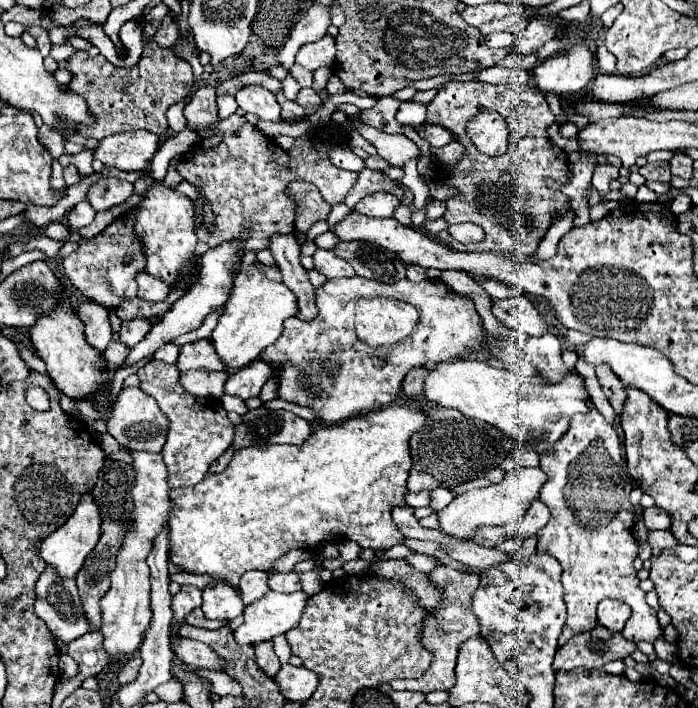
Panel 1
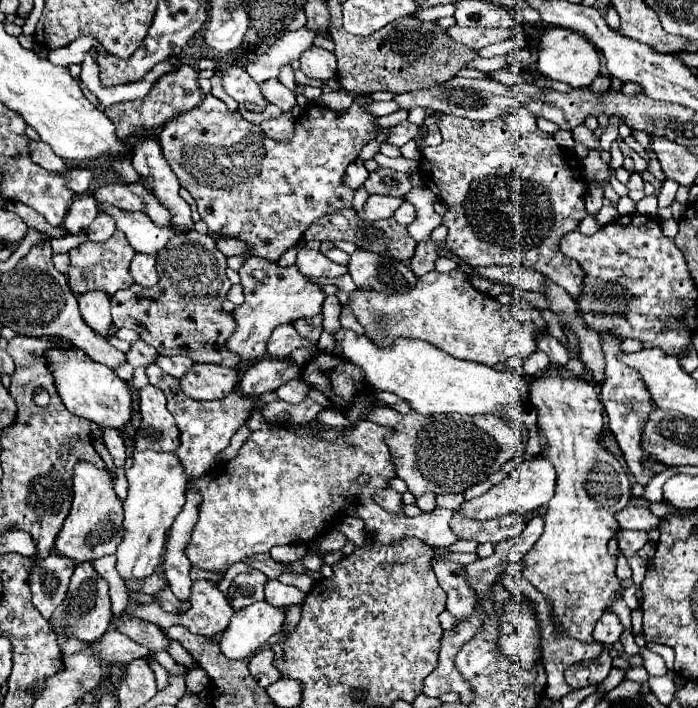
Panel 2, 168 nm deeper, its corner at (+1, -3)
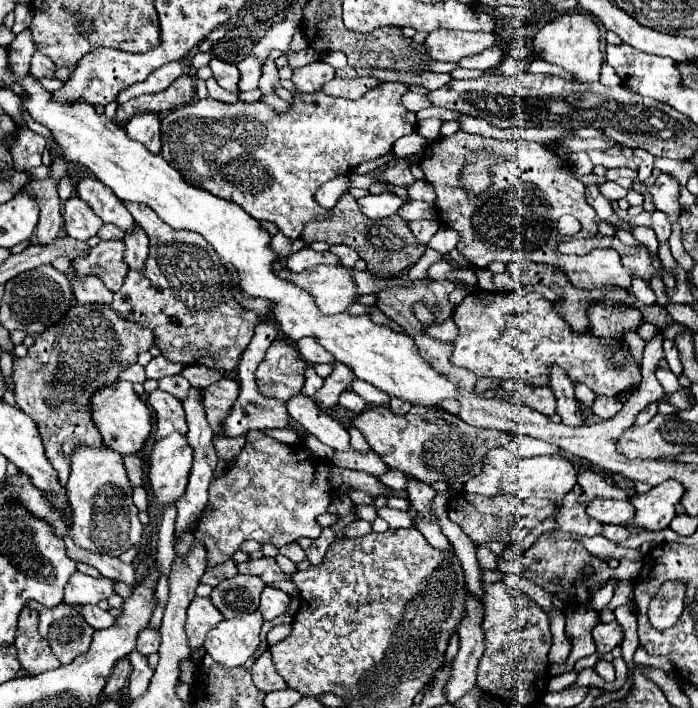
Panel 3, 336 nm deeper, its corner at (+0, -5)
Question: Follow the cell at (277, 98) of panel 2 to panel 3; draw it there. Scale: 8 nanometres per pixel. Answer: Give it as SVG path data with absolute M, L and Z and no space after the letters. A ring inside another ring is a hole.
M272 50L269 54L268 60L264 63L264 73L262 73L262 79L260 79L260 91L262 91L262 95L274 93L274 89L276 89L278 83L280 83L278 69L276 69L274 60L276 59L276 56L281 56L282 54L281 51Z

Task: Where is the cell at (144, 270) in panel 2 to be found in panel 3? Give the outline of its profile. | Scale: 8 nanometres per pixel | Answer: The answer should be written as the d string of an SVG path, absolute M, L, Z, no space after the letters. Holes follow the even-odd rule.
M136 229L134 233L126 235L124 239L124 245L126 245L126 251L124 251L124 261L128 263L130 269L134 271L142 271L144 265L146 265L146 259L148 259L148 237L142 229Z

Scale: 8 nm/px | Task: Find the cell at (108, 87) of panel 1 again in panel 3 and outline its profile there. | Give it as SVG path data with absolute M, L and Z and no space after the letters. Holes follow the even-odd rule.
M184 73L166 91L160 91L156 95L140 95L120 105L116 111L114 123L126 123L138 113L164 115L182 105L188 105L192 99L194 99L194 83L192 83L192 77Z

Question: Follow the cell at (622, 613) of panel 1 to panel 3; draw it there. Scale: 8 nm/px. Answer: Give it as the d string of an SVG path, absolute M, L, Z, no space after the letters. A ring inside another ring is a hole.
M610 621L610 623L598 623L592 631L594 643L596 643L596 651L598 653L608 653L612 651L616 645L622 643L624 635L622 635L622 627L618 625L618 621Z

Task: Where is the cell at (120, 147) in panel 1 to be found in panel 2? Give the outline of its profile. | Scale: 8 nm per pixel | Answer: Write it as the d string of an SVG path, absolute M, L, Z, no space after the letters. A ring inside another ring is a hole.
M31 141L29 143L29 151L31 151L31 159L35 163L39 163L43 169L47 171L57 171L57 173L63 173L67 171L67 163L53 155L53 149L47 145L47 143L41 143L41 141Z

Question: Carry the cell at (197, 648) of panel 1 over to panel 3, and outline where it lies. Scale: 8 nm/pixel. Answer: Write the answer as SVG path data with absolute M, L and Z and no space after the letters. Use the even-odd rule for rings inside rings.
M84 605L80 609L80 613L88 621L88 625L92 625L94 629L104 629L104 627L116 625L116 617L112 617L108 611L102 611L98 605Z

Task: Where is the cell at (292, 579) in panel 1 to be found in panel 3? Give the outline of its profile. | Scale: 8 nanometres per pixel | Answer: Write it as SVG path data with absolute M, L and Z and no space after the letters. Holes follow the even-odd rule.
M266 587L262 591L262 601L260 601L260 613L266 621L282 615L290 605L290 595L280 591L280 589L274 589L274 587Z

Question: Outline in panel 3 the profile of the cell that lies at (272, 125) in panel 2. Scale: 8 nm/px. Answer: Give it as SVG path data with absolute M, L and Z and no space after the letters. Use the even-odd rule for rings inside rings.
M270 93L270 95L262 95L262 97L260 97L260 103L270 105L276 113L286 113L286 111L290 109L290 105L284 103L284 101L282 101L278 95L274 95L274 93Z

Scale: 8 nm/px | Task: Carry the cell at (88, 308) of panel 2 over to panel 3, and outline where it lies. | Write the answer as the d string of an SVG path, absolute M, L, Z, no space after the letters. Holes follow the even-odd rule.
M88 277L86 281L78 281L74 279L74 297L78 301L78 305L110 305L112 301L112 293L106 289L106 285L102 285L102 281L98 281L96 277Z

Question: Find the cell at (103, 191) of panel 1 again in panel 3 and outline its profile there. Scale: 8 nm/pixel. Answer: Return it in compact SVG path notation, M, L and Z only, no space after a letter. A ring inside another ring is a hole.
M124 205L150 237L150 257L144 273L128 273L122 289L114 293L112 309L124 321L152 329L156 347L168 361L198 363L232 373L254 335L258 317L244 311L234 299L226 265L202 235L188 229L170 229L148 205Z

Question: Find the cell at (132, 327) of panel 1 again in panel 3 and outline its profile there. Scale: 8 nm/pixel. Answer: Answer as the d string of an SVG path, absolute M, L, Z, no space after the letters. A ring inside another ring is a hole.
M162 355L160 357L152 357L152 361L144 367L146 371L146 377L148 379L160 379L160 377L166 377L166 375L176 375L180 373L184 365L174 365L170 361L166 361Z

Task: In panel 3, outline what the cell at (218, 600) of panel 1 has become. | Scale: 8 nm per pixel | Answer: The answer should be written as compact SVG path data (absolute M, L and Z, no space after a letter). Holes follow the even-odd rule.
M194 597L188 607L188 621L186 621L186 635L190 647L196 649L204 643L210 629L214 629L224 615L214 607L210 597Z

